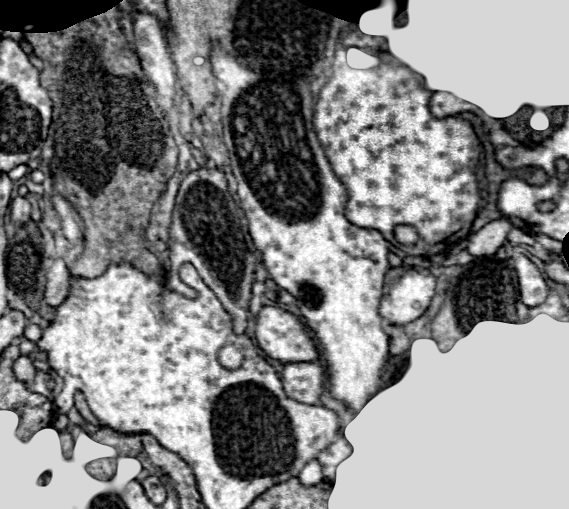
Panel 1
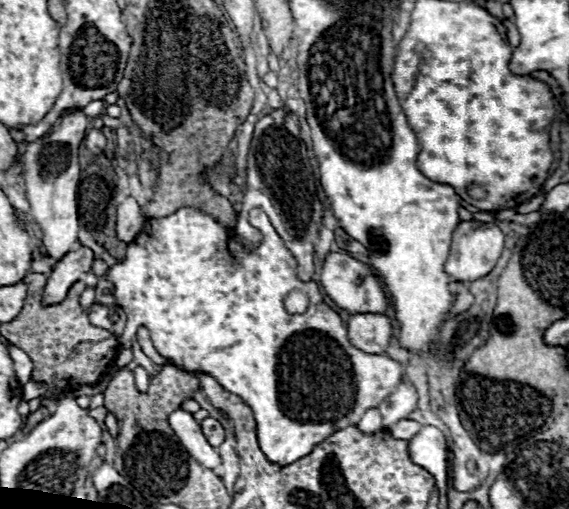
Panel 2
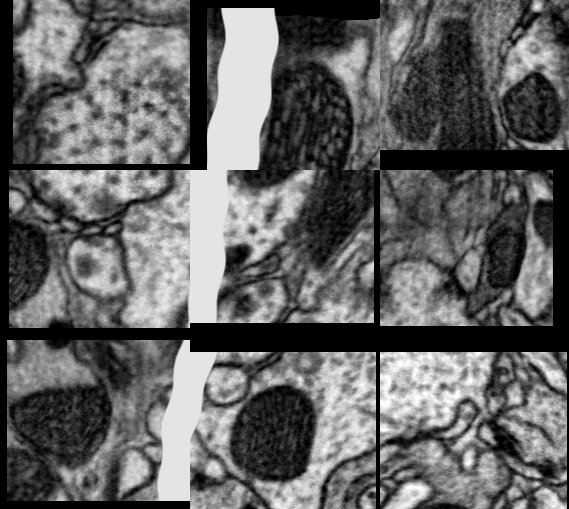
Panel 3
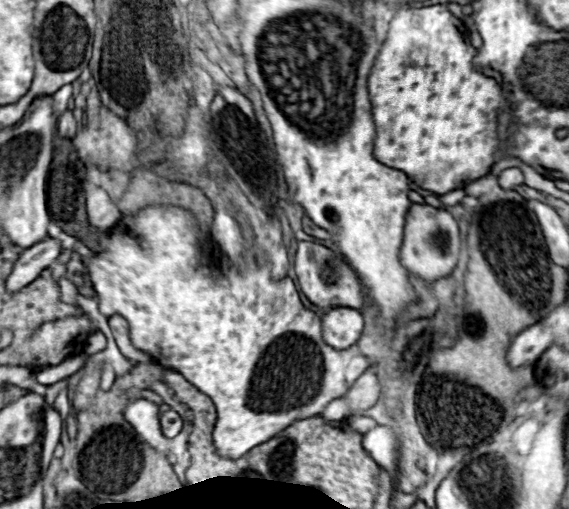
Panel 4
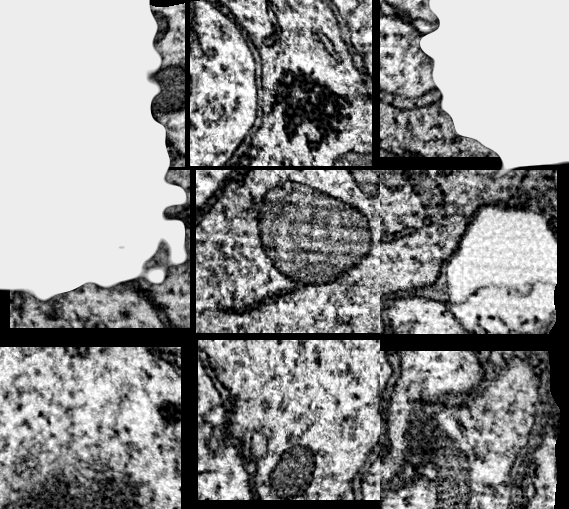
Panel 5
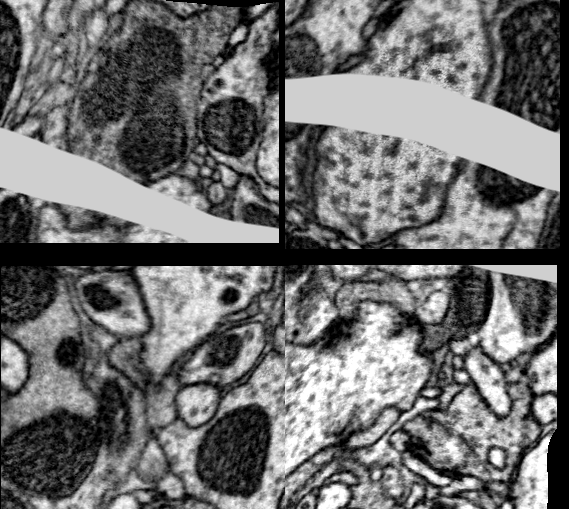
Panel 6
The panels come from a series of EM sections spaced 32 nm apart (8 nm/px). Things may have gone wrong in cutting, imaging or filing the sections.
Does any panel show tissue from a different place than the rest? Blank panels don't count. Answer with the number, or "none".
5

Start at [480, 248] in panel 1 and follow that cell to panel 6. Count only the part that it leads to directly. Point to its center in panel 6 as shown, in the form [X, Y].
[295, 217]

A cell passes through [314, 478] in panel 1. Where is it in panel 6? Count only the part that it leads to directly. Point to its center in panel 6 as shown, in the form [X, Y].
[170, 486]

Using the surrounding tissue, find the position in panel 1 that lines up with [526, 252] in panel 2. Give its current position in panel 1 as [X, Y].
[457, 294]

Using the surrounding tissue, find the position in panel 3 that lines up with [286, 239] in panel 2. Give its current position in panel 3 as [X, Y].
[331, 271]

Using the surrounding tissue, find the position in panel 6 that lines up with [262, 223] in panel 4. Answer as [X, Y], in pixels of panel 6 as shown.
[288, 306]

